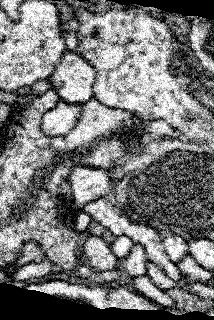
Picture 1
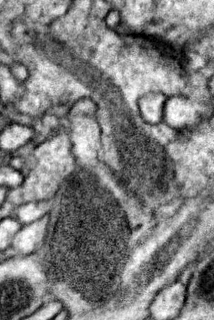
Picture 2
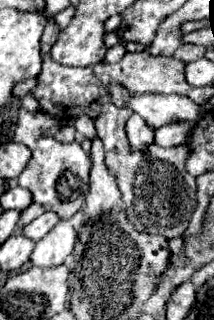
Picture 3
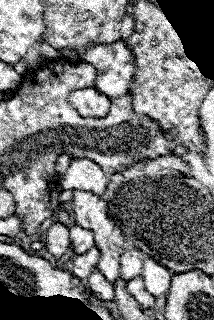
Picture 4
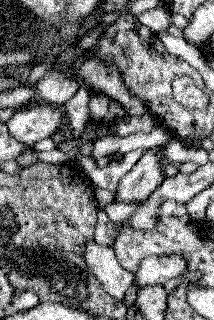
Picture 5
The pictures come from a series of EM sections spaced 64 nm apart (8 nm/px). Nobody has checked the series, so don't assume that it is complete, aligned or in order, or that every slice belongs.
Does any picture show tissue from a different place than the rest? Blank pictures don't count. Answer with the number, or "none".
5

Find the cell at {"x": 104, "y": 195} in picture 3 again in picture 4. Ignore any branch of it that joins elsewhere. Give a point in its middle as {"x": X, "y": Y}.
{"x": 83, "y": 173}

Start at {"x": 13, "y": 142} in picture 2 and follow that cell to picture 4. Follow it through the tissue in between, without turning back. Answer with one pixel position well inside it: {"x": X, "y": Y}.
{"x": 58, "y": 239}

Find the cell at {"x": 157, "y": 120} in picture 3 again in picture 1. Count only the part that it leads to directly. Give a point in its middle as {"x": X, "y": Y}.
{"x": 74, "y": 81}

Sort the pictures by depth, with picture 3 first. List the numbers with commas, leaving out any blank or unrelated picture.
3, 2, 4, 1

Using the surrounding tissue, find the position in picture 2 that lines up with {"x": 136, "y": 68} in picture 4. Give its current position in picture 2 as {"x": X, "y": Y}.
{"x": 200, "y": 129}

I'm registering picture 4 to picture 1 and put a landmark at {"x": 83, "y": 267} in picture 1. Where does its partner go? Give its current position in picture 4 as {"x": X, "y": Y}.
{"x": 39, "y": 245}

